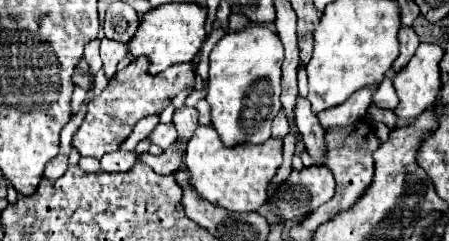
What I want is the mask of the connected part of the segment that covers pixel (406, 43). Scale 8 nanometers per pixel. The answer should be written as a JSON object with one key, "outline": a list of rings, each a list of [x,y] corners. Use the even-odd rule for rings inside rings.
{"outline":[[[402,26],[398,32],[398,42],[400,42],[400,56],[394,62],[394,70],[400,70],[400,66],[406,66],[406,62],[414,56],[414,50],[418,48],[420,40],[416,36],[416,32],[410,26]]]}

